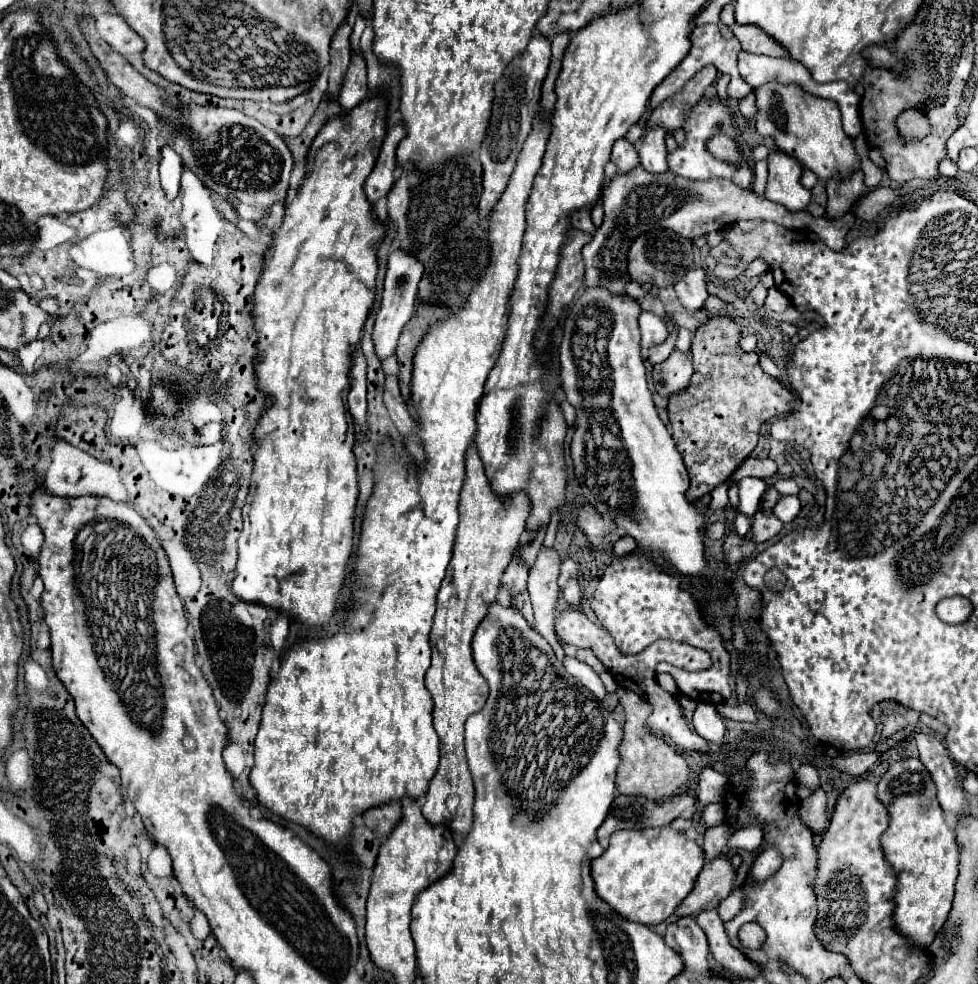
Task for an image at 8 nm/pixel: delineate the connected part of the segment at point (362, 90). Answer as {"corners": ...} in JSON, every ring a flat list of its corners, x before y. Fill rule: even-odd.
{"corners":[[353,53,349,69,347,69,345,77,343,77,341,91,339,91,339,103,343,107,343,113,347,113,355,105,359,105,359,101,363,101,367,97,367,93,369,93,369,89,367,89,367,65,365,65,365,59,359,53]]}

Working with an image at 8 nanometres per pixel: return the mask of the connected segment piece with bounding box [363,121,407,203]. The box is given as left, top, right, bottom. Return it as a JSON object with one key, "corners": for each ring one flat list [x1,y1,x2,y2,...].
{"corners":[[399,121,397,125,393,125,389,131,387,131,387,137,383,141,383,147,381,147,381,153,379,153,379,159,377,159,377,165,373,167,371,175,367,177,365,181,365,195,371,203,375,203,379,197,385,197,389,193,389,189,393,187,393,181,395,181,395,167,397,167,397,157,395,157,395,151,397,151,397,145,399,141,405,137,405,125,403,121]]}

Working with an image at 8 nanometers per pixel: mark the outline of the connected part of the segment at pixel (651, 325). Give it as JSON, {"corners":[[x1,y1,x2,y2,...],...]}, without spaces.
{"corners":[[643,311,639,315,639,327,641,327,641,347,651,349,667,339,667,325,663,317,657,317,655,313]]}

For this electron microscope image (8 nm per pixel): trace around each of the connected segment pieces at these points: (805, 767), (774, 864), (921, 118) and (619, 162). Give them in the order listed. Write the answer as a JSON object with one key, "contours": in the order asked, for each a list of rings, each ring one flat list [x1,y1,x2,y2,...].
{"contours":[[[809,761,809,763,803,763,797,771,797,781,799,785,805,785,805,787,811,787,811,789,817,789,819,785,819,777,817,777,817,769,815,765]],[[773,847,767,849,767,851,763,851,763,853,755,859,749,875,751,875,755,881,765,881,767,877,771,877,771,875,775,873,775,869,779,869,779,865,781,865,779,859,781,859,781,855,779,855]],[[909,109,907,113,901,113,899,119,897,119,897,127,901,131,901,135,911,141,911,139,921,139,925,137,929,131,929,123,927,123,927,117,917,111,917,109]],[[625,137,615,141,613,153,611,153,611,161,619,167,619,173,627,173,635,165,639,165,639,155,637,155,635,145,631,145]]]}

